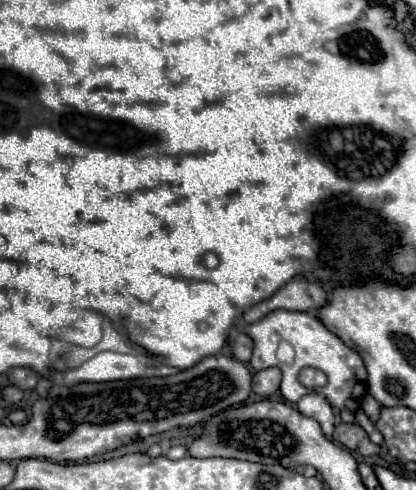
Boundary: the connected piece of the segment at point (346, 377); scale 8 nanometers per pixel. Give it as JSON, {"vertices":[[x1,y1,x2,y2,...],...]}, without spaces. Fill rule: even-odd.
{"vertices":[[274,310,270,314,266,314,262,320,254,322,254,324,246,324,246,326,236,326,236,330,248,334,254,340,254,350,252,350,252,358,250,364,256,370,268,368,268,366,278,366,282,370,282,384,280,384,280,392,288,402,298,402,300,396,306,394,306,386,302,386,298,382,298,372,304,366,312,366,322,370,328,376,328,384,322,388,324,396,328,398,328,402,334,408,346,408,350,412,354,412,358,408,358,398,364,394,364,382,366,382,366,370,362,364,362,358,350,350,338,336,334,336,316,316,312,316,310,312,292,312,292,310],[288,342,296,356,292,364,284,364,276,358,276,348,278,344]]}

